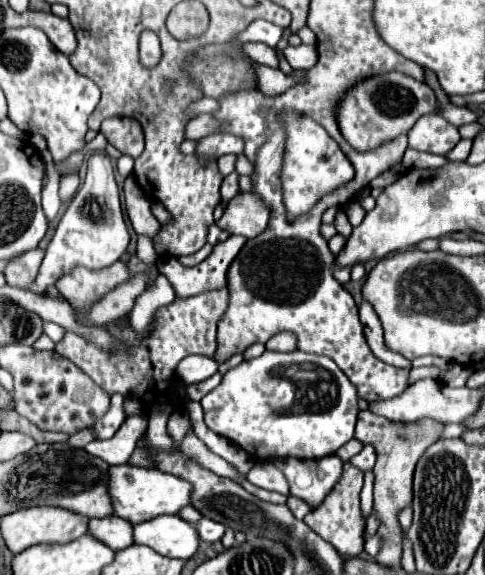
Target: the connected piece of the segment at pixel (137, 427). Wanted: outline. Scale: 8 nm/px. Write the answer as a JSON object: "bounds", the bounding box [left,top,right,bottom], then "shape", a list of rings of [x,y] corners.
{"bounds":[85,413,147,465],"shape":[[[145,413],[131,415],[125,419],[125,423],[121,425],[115,437],[111,437],[109,441],[91,441],[91,443],[87,443],[85,451],[90,455],[97,455],[97,457],[109,461],[109,465],[127,463],[139,437],[145,433],[145,429],[147,429]]]}

